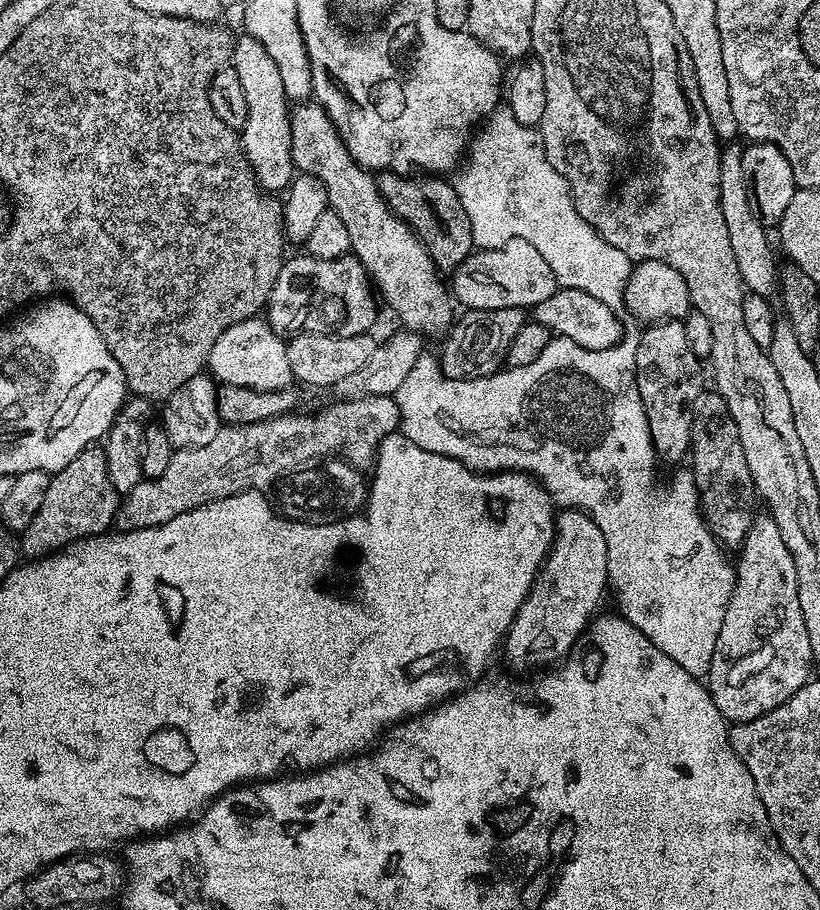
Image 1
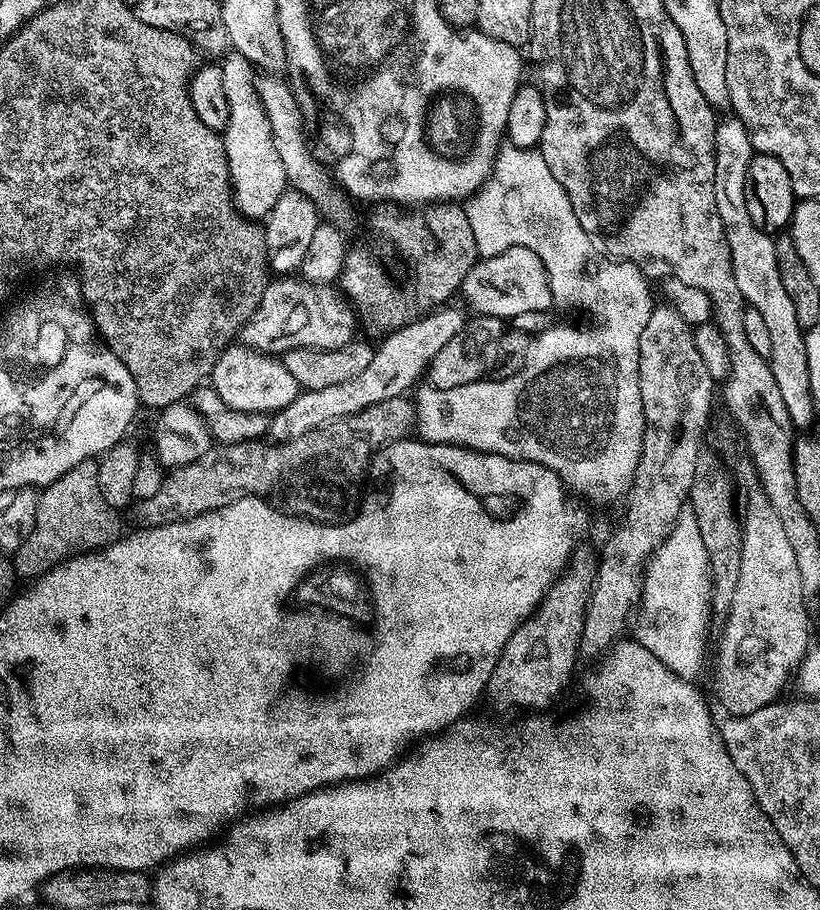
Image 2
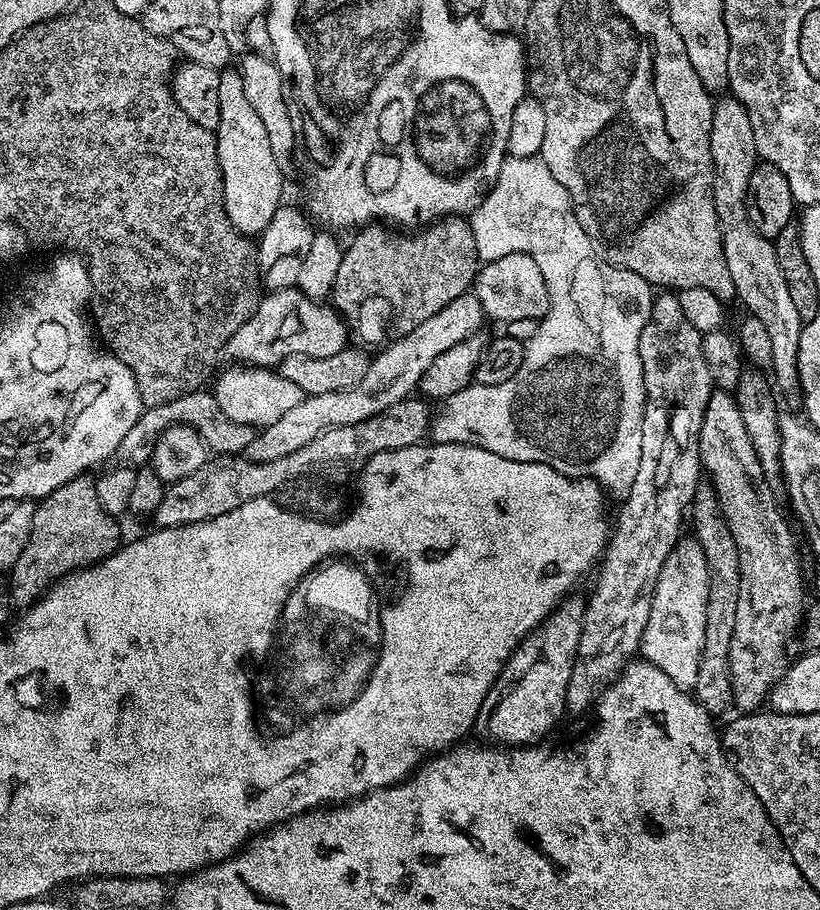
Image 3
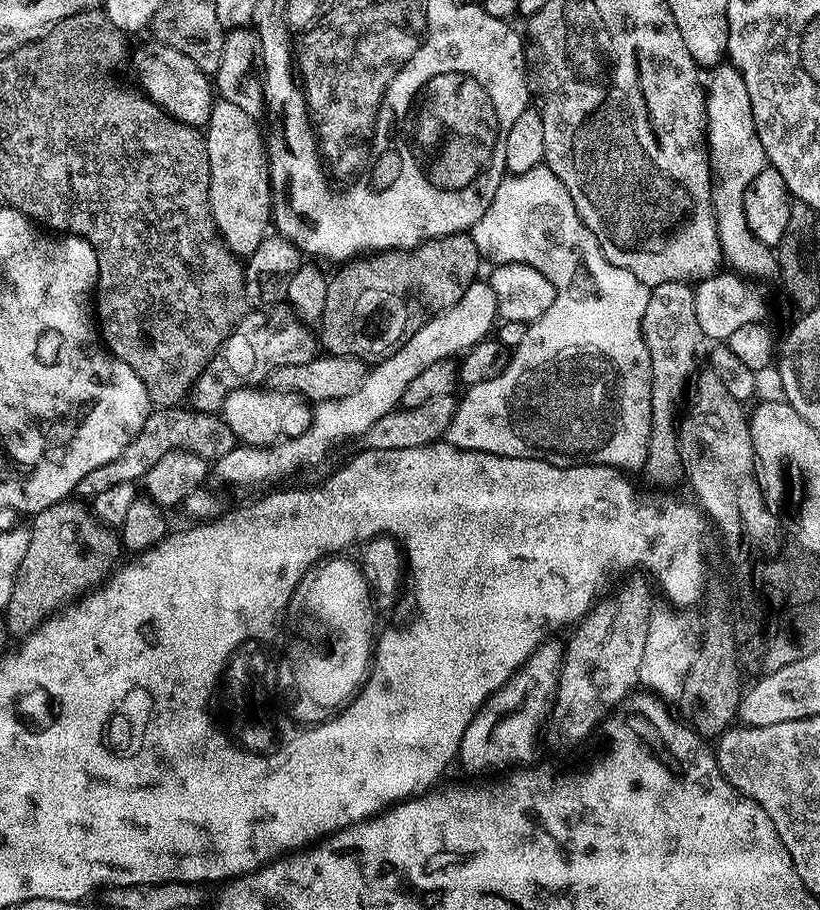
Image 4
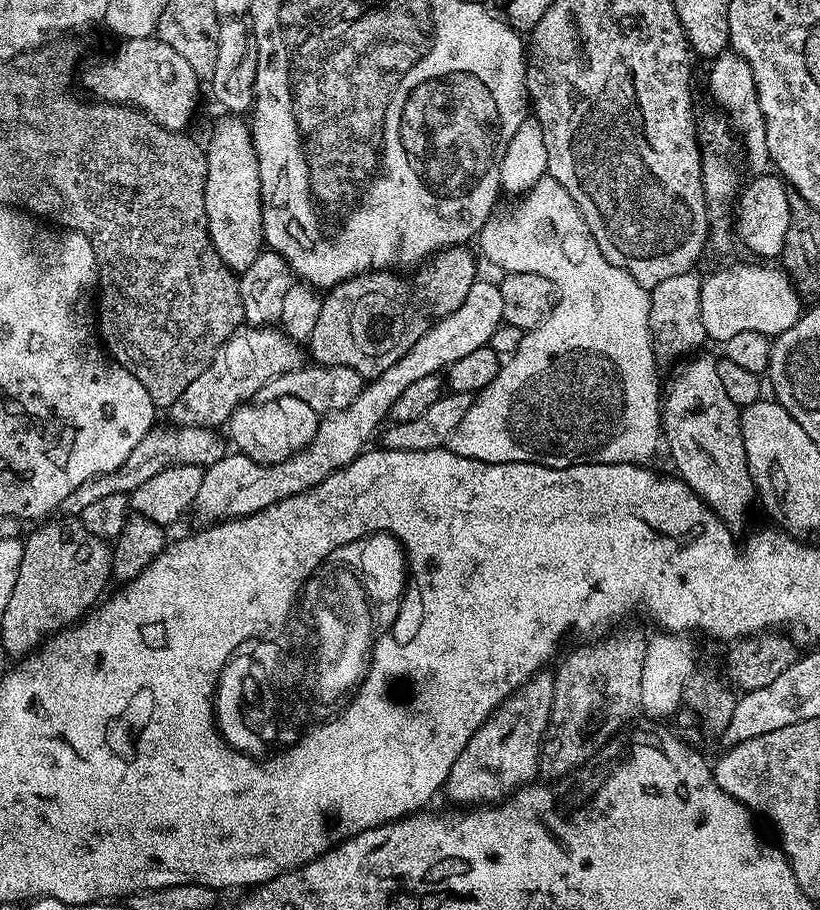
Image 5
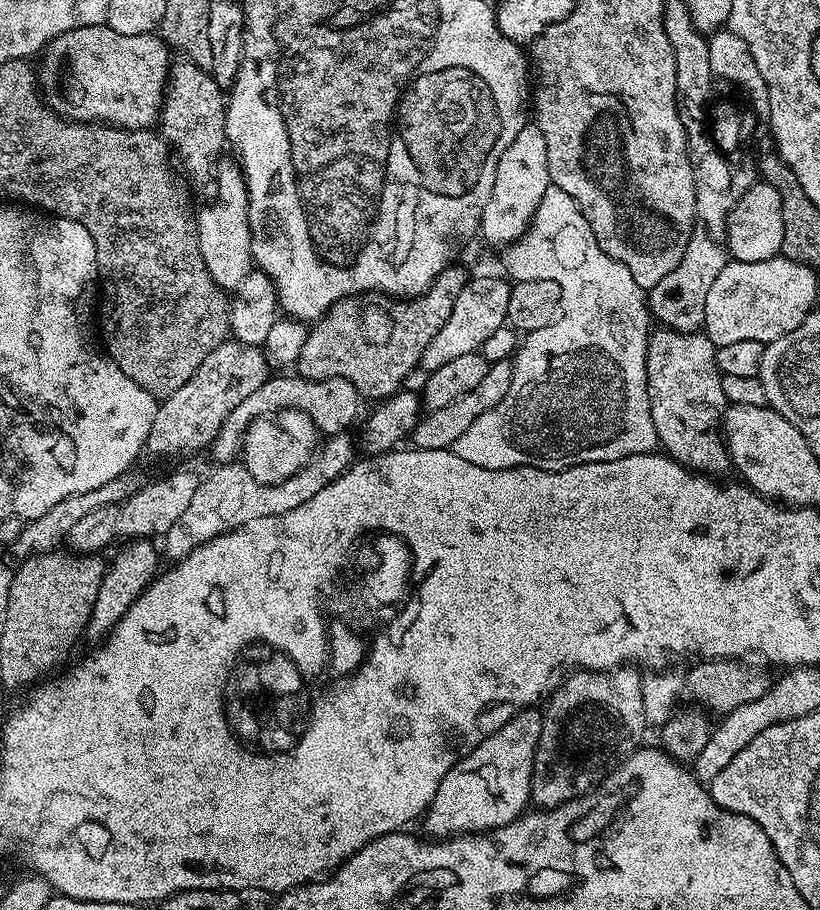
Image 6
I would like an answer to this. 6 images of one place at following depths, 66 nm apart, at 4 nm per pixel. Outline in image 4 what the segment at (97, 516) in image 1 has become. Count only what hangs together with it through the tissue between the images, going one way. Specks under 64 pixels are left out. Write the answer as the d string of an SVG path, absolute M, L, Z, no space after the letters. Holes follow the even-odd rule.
M79 499L59 500L57 504L51 504L49 508L43 508L41 512L35 513L31 520L30 546L22 558L22 566L18 566L10 602L2 616L9 633L16 638L27 636L53 612L82 596L87 590L101 585L112 575L118 564L116 559L119 558L120 552L122 553L122 541L119 535L108 525L103 524L94 515L91 507Z

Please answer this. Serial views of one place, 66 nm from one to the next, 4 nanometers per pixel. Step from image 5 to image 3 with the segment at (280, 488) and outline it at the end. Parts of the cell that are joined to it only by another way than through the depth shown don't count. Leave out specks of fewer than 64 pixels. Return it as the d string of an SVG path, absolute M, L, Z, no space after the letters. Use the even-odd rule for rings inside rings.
M465 294L454 298L450 306L438 310L434 318L426 318L426 322L410 330L410 334L383 345L377 351L380 353L371 357L366 378L362 378L362 382L330 394L305 396L302 402L298 402L298 406L294 406L294 410L282 414L278 422L257 434L254 442L250 442L247 459L263 462L289 456L329 428L340 428L343 424L357 424L366 418L374 418L379 412L394 406L394 402L409 399L417 391L422 374L430 370L430 362L434 362L438 354L450 350L454 342L462 342L462 338L471 332L481 331L483 324L480 323L485 323L485 320L484 310L476 295Z

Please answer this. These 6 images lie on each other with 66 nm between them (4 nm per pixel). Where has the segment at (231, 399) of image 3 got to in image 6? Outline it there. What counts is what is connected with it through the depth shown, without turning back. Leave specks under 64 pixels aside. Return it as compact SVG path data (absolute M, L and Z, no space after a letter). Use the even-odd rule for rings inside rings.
M288 408L273 416L260 416L244 431L244 468L250 470L252 477L260 484L281 484L286 478L301 472L314 459L318 448L316 436L316 423L300 410Z

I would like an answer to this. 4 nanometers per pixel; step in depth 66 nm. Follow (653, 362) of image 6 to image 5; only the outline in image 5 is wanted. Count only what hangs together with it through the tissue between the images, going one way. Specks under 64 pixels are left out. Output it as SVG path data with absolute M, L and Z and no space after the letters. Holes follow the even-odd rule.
M704 354L693 355L672 385L667 385L662 400L662 440L668 443L679 479L689 484L725 524L737 526L757 499L742 442L741 409L730 402L718 378L716 360L700 355Z

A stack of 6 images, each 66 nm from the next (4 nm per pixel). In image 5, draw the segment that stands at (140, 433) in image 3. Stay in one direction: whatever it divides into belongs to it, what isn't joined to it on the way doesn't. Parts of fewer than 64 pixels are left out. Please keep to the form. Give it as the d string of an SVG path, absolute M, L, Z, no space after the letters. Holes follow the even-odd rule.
M193 424L160 427L153 426L146 433L142 442L138 442L138 446L130 450L130 458L126 458L122 466L109 472L102 472L94 478L86 478L82 486L74 486L74 490L70 490L70 494L66 494L66 498L61 502L59 511L79 517L80 512L86 510L86 506L100 501L101 498L106 498L109 494L130 494L135 488L142 486L142 482L150 482L154 474L158 474L173 464L198 464L201 468L206 469L214 462L221 460L226 454L225 437L223 435L220 437L216 428L199 428Z

